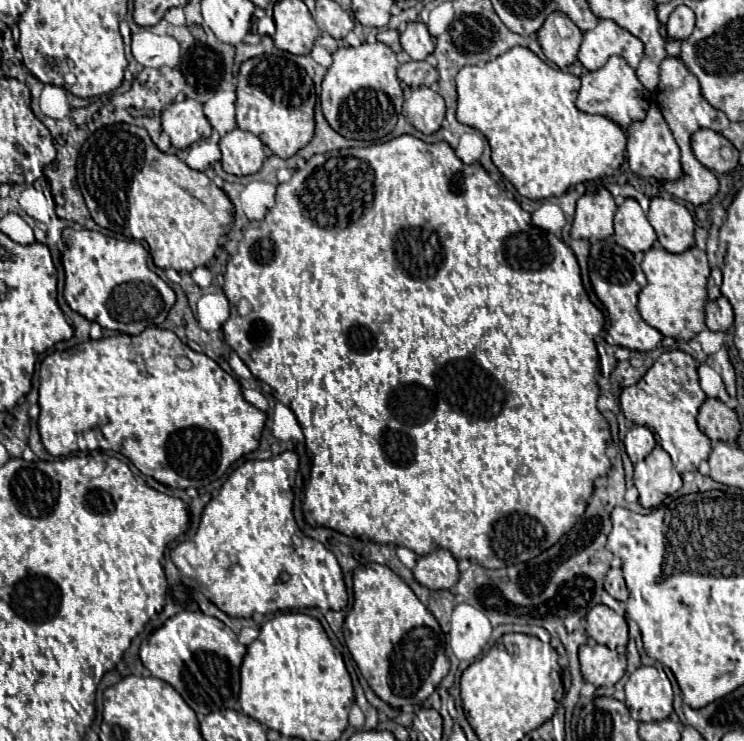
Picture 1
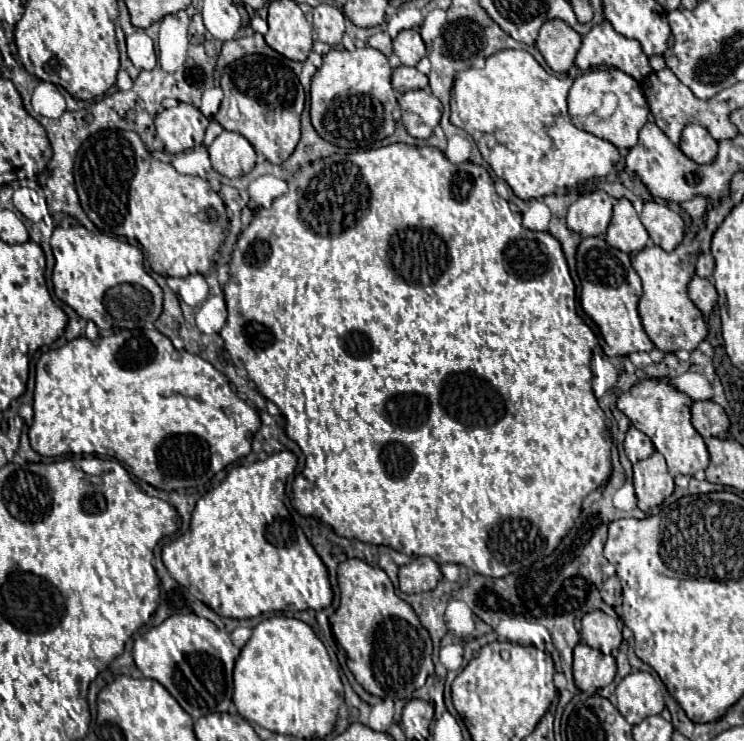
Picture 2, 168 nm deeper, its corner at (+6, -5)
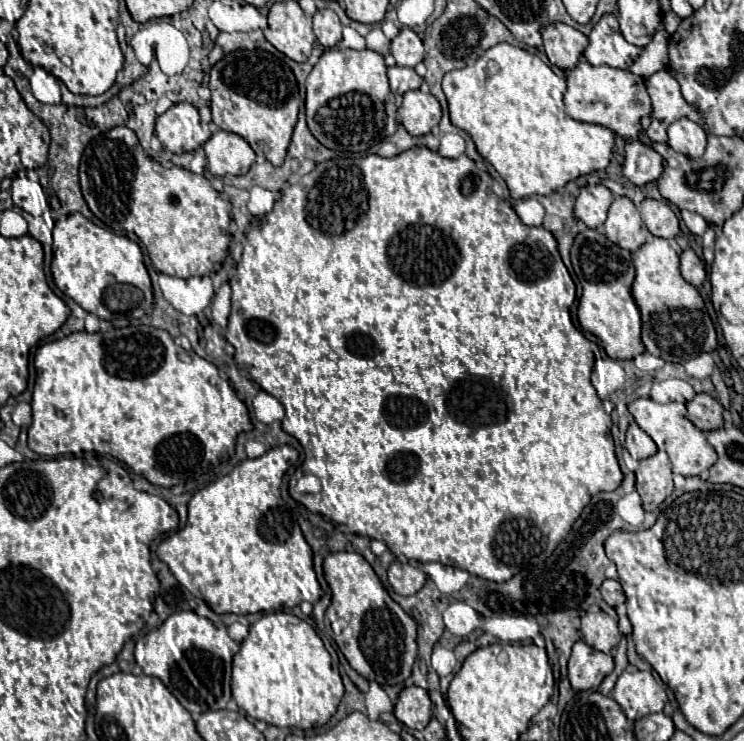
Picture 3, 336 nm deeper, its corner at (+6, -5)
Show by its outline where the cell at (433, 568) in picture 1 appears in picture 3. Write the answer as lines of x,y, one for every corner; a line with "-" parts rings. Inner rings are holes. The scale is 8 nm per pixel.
394,561
388,567
388,583
398,595
414,595
426,583
426,575
410,563

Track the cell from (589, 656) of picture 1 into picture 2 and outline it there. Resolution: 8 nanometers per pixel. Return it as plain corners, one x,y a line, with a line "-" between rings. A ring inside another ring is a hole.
578,643
574,649
574,681
576,687
588,695
612,683
616,675
616,661
612,655
604,655
586,643

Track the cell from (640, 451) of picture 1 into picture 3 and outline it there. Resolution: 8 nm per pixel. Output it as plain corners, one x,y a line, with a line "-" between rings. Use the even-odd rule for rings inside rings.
630,423
626,431
626,445
632,459
646,459
656,453
656,443
648,433
644,433
636,423

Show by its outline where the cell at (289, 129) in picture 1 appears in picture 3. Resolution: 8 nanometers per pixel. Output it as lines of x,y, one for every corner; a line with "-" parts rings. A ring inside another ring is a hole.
262,49
232,51
212,65
208,89
212,93
212,121
218,129
240,135
256,155
262,155
276,167
282,165
300,107
300,93
290,67

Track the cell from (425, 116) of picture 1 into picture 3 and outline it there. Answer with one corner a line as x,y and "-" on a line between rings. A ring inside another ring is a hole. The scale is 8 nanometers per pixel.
422,91
404,93
404,101
398,111
400,111
400,123
414,137
428,135
432,127
440,123
442,117
440,103
434,99
434,95

